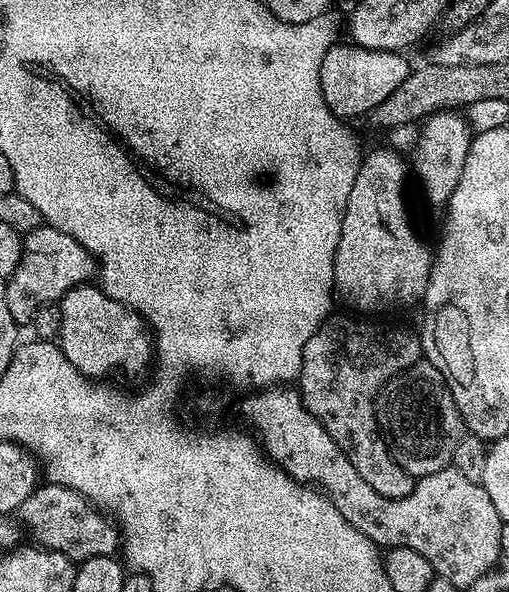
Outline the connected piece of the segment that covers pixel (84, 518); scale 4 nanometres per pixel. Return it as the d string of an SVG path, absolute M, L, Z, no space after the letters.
M41 483L30 494L30 498L22 502L18 509L18 520L26 526L27 535L29 532L39 547L66 554L73 562L99 556L116 556L122 544L119 527L101 509L78 490L61 484Z

